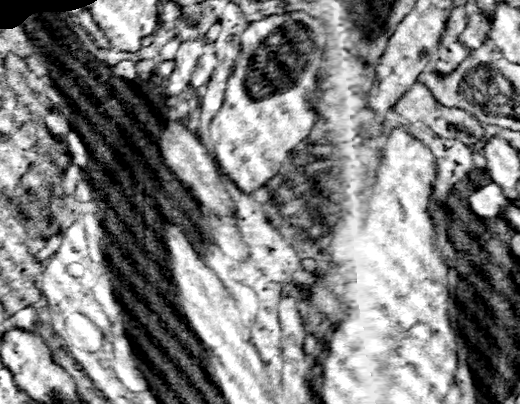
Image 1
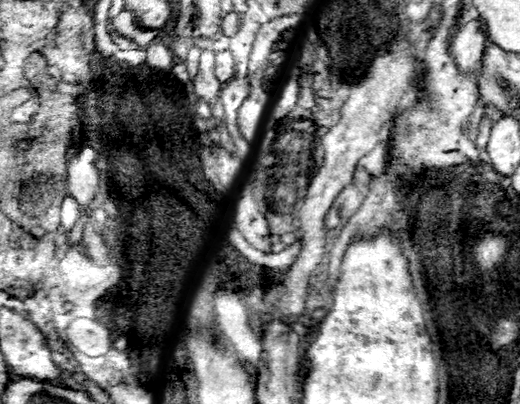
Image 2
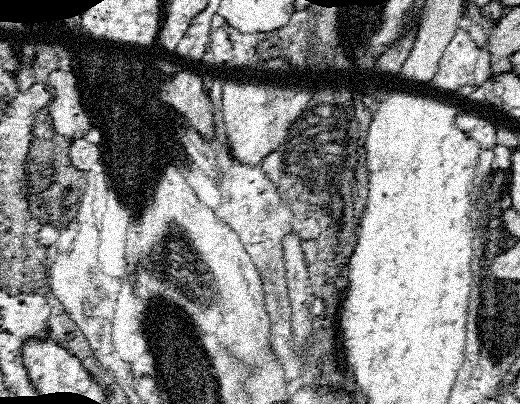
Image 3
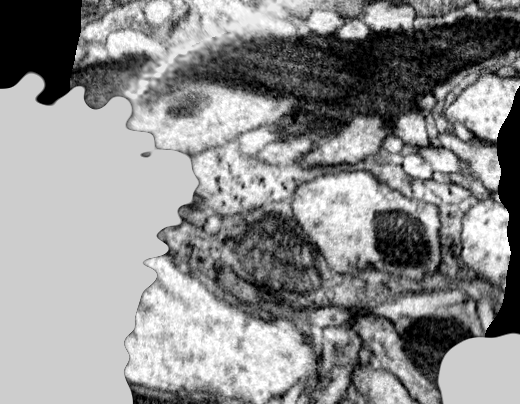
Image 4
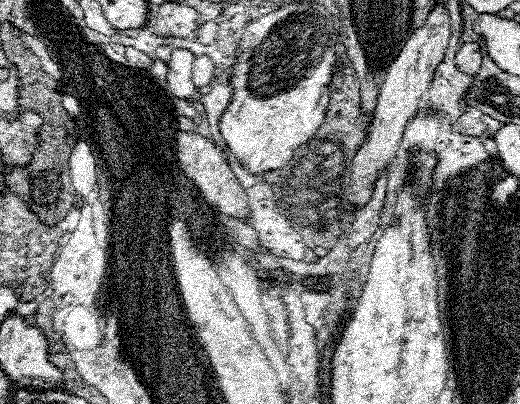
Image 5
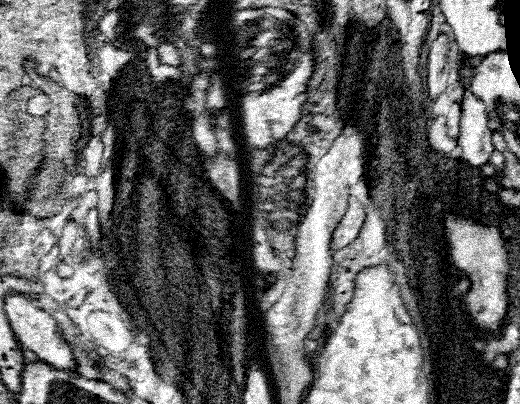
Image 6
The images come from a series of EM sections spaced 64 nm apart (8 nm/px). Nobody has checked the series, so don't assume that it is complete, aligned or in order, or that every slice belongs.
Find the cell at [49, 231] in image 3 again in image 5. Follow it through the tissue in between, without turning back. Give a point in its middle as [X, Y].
[72, 220]

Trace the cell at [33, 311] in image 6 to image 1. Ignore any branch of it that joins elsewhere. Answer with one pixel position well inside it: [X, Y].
[30, 357]

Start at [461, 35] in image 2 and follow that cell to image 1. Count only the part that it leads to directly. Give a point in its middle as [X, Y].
[475, 35]

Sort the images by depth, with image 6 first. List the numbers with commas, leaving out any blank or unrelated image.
6, 2, 5, 1, 4, 3

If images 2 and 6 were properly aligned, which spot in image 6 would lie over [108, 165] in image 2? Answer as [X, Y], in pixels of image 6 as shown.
[112, 152]

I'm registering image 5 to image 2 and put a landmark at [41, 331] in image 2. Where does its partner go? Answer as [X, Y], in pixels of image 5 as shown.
[40, 327]

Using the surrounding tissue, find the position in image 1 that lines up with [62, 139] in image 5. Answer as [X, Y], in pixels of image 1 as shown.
[54, 153]

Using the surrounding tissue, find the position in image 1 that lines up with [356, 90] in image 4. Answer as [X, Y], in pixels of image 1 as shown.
[135, 148]

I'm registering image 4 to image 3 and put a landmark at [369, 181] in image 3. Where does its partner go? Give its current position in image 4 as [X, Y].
[239, 299]

